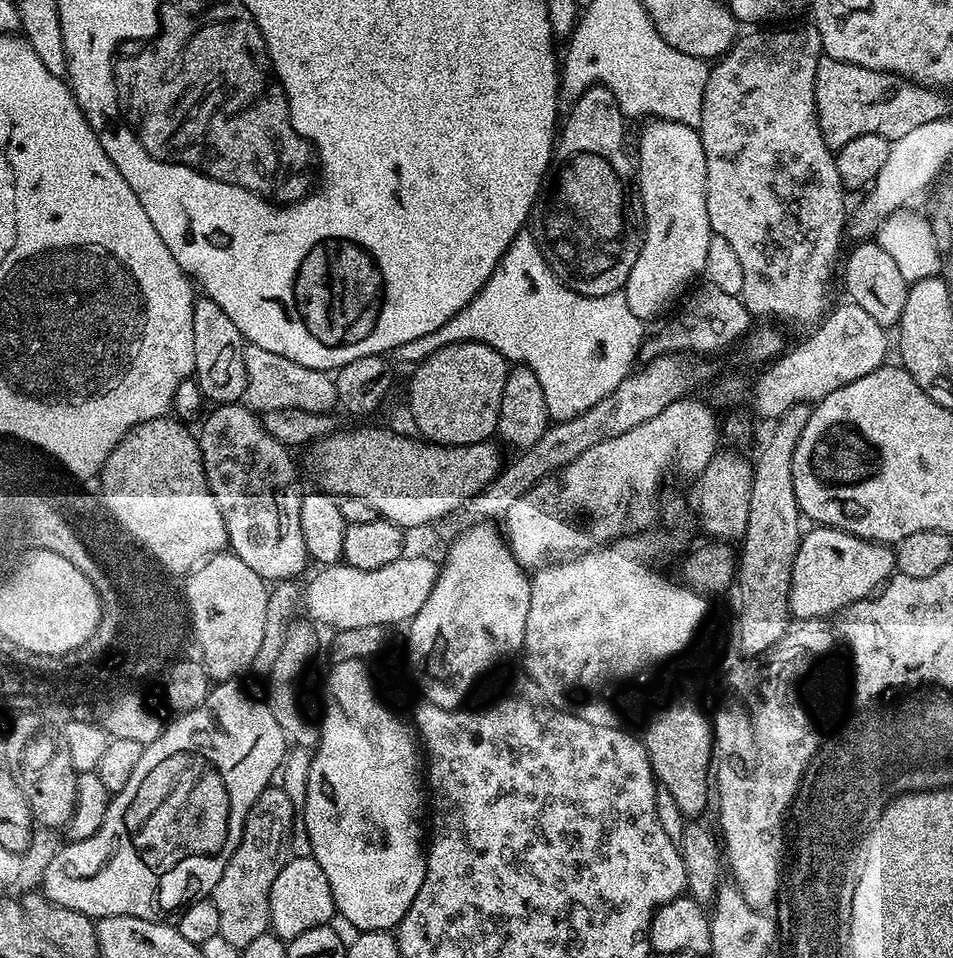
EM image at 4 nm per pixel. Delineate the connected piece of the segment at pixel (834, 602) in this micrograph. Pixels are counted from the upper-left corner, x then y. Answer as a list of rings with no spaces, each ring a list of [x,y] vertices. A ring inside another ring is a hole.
[[[814,526],[801,537],[799,550],[792,567],[792,590],[789,609],[795,619],[812,622],[828,614],[835,615],[855,601],[871,597],[895,571],[895,551],[885,544],[865,542],[859,536],[851,536],[841,528]]]

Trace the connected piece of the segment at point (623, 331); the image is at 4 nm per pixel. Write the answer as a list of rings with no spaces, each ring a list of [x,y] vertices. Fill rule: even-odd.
[[[525,230],[514,238],[514,242],[508,248],[507,254],[500,260],[500,265],[497,266],[495,274],[489,278],[484,284],[482,290],[463,310],[453,318],[446,326],[438,329],[434,334],[423,336],[421,340],[414,342],[406,342],[398,349],[398,356],[404,360],[412,360],[411,362],[419,362],[426,359],[430,354],[434,354],[440,348],[444,348],[448,344],[465,344],[466,342],[478,342],[490,346],[494,350],[498,350],[498,354],[502,354],[505,360],[516,366],[523,366],[534,370],[534,376],[538,378],[538,382],[542,382],[542,390],[546,394],[546,406],[548,407],[549,417],[553,421],[561,422],[564,420],[573,420],[582,415],[583,412],[588,412],[594,406],[598,406],[608,396],[612,395],[614,390],[618,390],[618,386],[626,377],[633,371],[634,365],[637,363],[640,355],[640,345],[646,339],[645,321],[639,320],[634,314],[634,310],[630,310],[630,302],[626,302],[623,291],[615,292],[614,294],[606,294],[605,296],[583,296],[578,294],[572,288],[567,288],[565,284],[554,274],[554,270],[544,261],[544,252],[540,249],[539,239],[535,235],[530,234],[531,231]]]

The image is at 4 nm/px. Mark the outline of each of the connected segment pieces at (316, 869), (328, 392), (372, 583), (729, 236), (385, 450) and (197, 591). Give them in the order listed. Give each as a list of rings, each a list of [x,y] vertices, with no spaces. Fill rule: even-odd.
[[[311,854],[293,855],[286,866],[274,878],[274,886],[270,886],[270,928],[281,940],[287,942],[298,938],[298,934],[306,930],[314,930],[318,926],[328,924],[337,915],[334,894],[330,894],[330,882],[326,882],[326,874],[322,874],[322,866]]]
[[[245,343],[247,407],[263,414],[270,410],[310,410],[331,413],[337,407],[336,381],[325,369],[302,366],[282,354],[270,354],[262,346]]]
[[[405,554],[378,570],[358,570],[343,562],[319,569],[302,594],[305,615],[313,623],[324,624],[335,631],[409,623],[433,592],[440,569],[424,556],[410,556]]]
[[[815,26],[808,28],[784,28],[781,32],[748,30],[739,37],[732,49],[724,53],[711,65],[706,94],[702,102],[702,118],[698,129],[702,138],[702,150],[706,150],[706,214],[710,218],[712,235],[726,238],[734,249],[738,263],[742,266],[742,290],[739,297],[756,316],[777,316],[792,328],[812,330],[829,311],[828,291],[831,290],[832,271],[837,271],[840,256],[840,239],[846,236],[846,212],[844,216],[844,195],[846,189],[842,178],[838,178],[838,166],[833,149],[826,146],[816,113],[816,67],[822,55],[822,38]]]
[[[348,428],[331,432],[324,440],[317,440],[307,449],[308,468],[316,475],[321,489],[337,498],[353,496],[374,506],[377,517],[397,524],[399,528],[411,530],[423,524],[435,525],[453,514],[459,513],[468,500],[486,490],[495,478],[501,474],[500,452],[495,443],[457,444],[441,446],[423,439],[411,440],[408,436],[399,436],[388,428]]]
[[[231,550],[219,552],[217,556],[205,560],[199,568],[188,573],[183,584],[183,603],[186,605],[187,619],[190,621],[191,635],[196,635],[196,644],[200,647],[199,655],[208,663],[211,674],[216,672],[216,682],[235,681],[239,672],[252,668],[255,655],[262,646],[268,621],[269,585],[261,576],[254,574],[254,570],[250,570],[250,566],[246,566],[246,562],[242,562],[242,558],[238,558]]]

